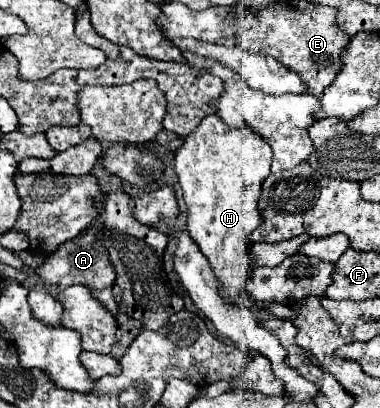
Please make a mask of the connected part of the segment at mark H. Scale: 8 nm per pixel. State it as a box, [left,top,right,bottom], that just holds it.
[175,114,271,306]

